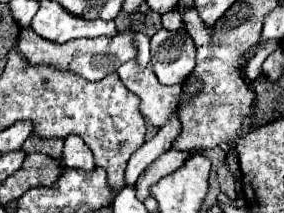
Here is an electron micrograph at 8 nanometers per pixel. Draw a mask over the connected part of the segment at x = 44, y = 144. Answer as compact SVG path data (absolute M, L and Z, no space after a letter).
M30 134L30 138L24 142L22 150L26 154L36 150L36 152L42 152L42 154L46 154L50 158L62 160L62 144L64 144L62 138L38 138L36 134Z

